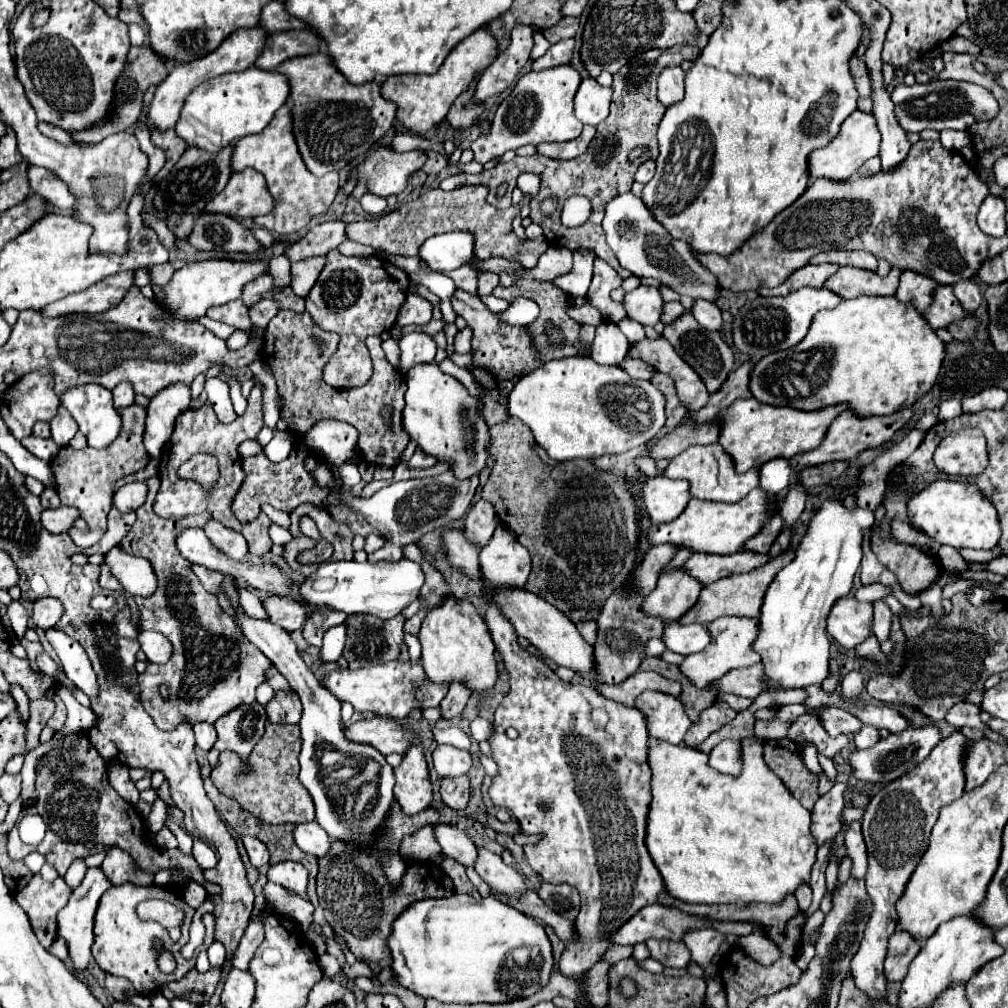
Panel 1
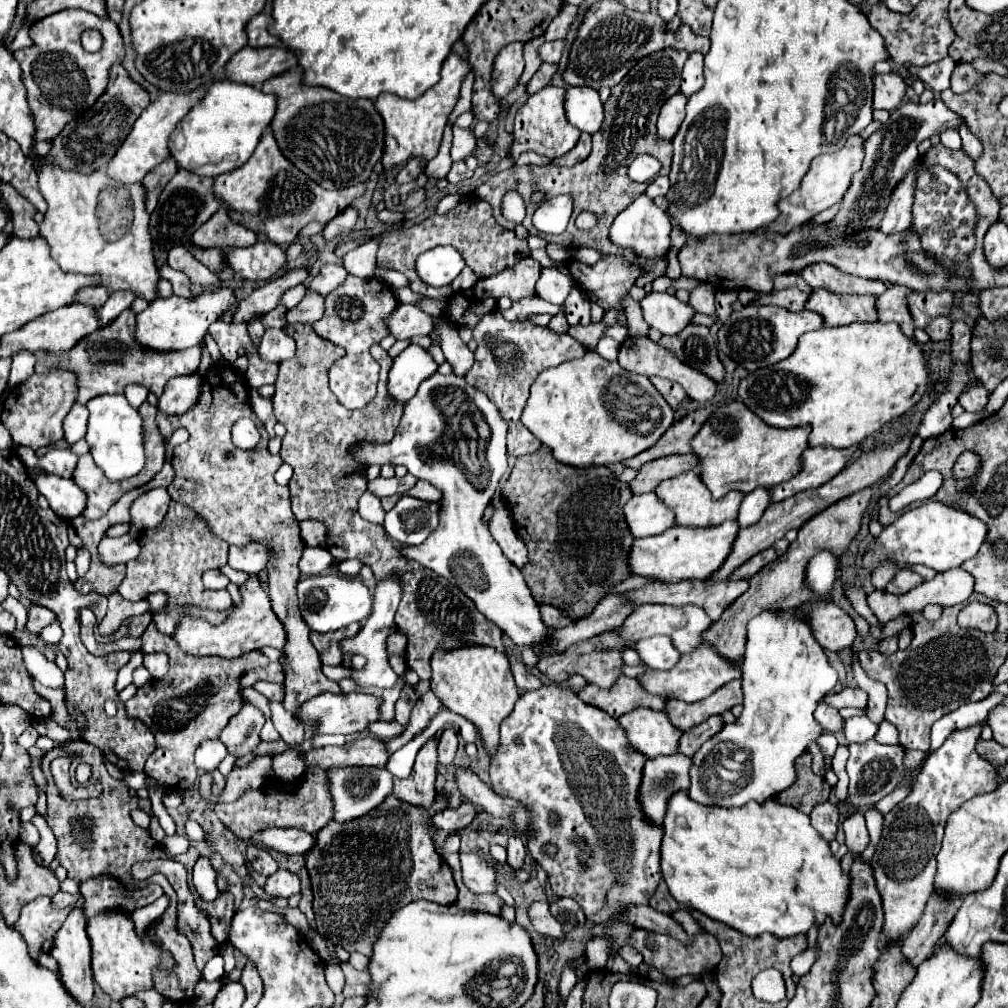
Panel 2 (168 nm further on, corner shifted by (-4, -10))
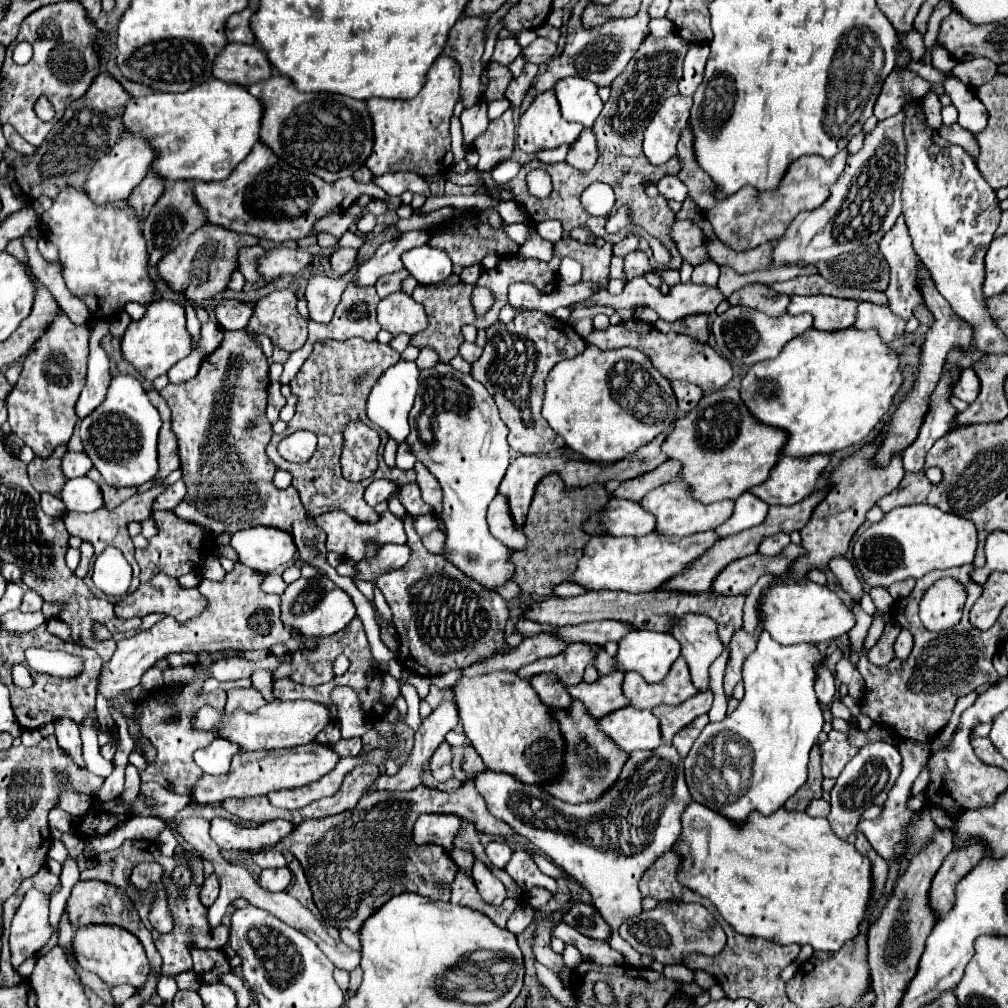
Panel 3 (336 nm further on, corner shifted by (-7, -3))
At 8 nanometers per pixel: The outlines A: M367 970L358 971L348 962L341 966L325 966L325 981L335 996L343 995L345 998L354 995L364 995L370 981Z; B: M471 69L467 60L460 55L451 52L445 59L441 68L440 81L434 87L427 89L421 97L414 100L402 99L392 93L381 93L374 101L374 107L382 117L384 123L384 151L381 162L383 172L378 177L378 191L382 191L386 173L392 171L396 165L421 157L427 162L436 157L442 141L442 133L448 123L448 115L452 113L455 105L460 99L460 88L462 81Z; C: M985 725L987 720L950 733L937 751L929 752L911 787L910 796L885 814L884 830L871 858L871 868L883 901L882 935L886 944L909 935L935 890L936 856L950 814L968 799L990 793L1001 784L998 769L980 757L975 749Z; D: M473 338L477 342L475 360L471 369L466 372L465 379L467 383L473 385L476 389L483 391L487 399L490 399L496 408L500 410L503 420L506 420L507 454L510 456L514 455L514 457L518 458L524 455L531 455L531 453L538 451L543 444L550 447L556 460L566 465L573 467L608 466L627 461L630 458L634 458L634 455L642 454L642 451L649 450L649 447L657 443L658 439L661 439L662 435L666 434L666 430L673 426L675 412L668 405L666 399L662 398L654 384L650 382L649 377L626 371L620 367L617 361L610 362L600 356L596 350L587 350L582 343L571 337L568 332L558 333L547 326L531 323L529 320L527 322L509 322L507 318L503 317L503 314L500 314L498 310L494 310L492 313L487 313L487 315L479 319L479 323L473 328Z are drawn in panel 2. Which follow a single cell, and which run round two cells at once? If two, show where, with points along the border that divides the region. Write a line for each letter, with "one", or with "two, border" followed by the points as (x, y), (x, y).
A: two, border (341, 966), (340, 968), (344, 976), (342, 994)
B: one
C: one
D: two, border (587, 350), (580, 357), (544, 369), (530, 385), (520, 420), (542, 443)

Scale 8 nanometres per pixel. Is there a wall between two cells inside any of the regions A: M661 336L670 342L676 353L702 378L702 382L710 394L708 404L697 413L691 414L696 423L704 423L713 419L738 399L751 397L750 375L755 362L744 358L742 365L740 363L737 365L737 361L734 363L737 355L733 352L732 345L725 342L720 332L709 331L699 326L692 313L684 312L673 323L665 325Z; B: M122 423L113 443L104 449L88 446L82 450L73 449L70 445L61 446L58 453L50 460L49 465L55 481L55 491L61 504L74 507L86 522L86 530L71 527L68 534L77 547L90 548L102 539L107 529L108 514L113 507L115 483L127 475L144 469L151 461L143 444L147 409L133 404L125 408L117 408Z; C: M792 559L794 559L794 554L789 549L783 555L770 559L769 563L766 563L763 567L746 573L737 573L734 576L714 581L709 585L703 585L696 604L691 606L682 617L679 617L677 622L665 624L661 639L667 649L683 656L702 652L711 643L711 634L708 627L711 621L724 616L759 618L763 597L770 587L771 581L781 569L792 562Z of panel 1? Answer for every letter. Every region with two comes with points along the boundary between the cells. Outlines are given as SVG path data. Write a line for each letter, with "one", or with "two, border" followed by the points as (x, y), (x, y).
A: two, border (736, 364), (719, 388), (710, 394)
B: one
C: two, border (677, 622), (680, 624), (693, 622), (707, 624)

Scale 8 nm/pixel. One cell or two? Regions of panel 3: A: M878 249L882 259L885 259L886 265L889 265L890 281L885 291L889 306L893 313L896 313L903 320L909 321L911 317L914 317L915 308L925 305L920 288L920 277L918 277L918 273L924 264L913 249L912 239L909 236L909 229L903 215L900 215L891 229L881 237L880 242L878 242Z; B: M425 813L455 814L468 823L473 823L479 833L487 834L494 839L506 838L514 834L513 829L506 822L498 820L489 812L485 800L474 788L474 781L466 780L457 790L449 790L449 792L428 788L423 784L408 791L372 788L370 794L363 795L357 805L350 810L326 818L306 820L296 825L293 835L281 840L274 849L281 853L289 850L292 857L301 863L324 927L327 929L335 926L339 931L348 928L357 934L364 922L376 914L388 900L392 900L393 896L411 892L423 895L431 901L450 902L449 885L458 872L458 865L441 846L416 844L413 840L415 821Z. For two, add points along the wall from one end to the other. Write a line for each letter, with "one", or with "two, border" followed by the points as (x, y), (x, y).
A: one
B: one

